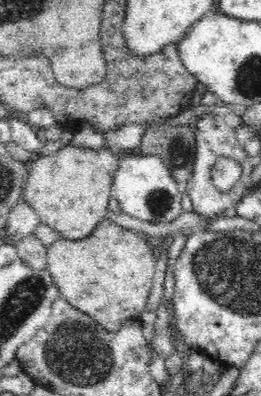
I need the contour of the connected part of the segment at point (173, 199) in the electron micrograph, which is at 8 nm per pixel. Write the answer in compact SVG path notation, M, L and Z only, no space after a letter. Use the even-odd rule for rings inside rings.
M122 155L119 157L117 174L112 182L112 197L117 200L120 205L120 211L127 213L135 219L141 221L154 221L159 223L167 223L167 221L175 221L181 213L182 208L182 191L178 189L176 180L171 176L172 167L167 167L166 163L157 155Z

